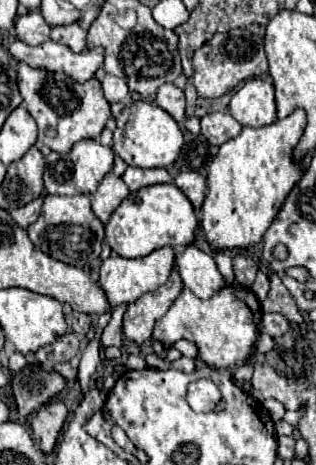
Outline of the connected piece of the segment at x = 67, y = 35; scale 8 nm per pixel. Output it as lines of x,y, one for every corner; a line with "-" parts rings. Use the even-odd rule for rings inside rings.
70,23
70,25
54,27
50,39
68,45
68,47
70,47
72,51
76,51
76,53
86,49
86,29
80,27
78,23

